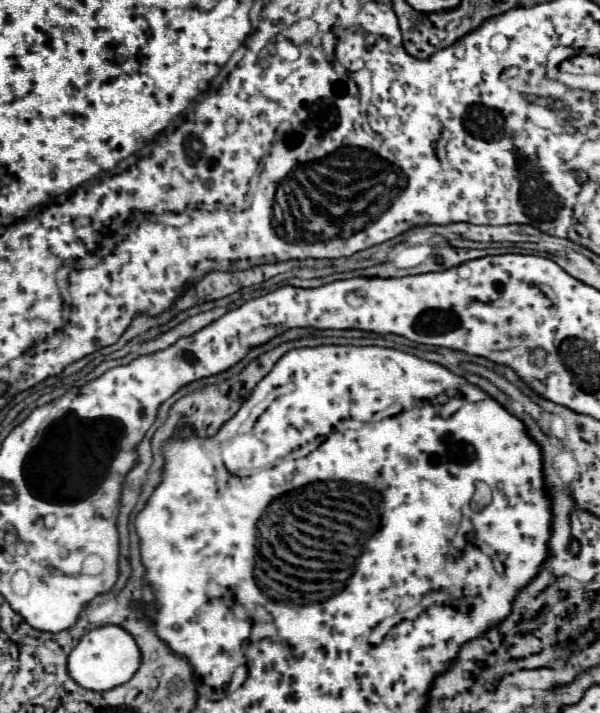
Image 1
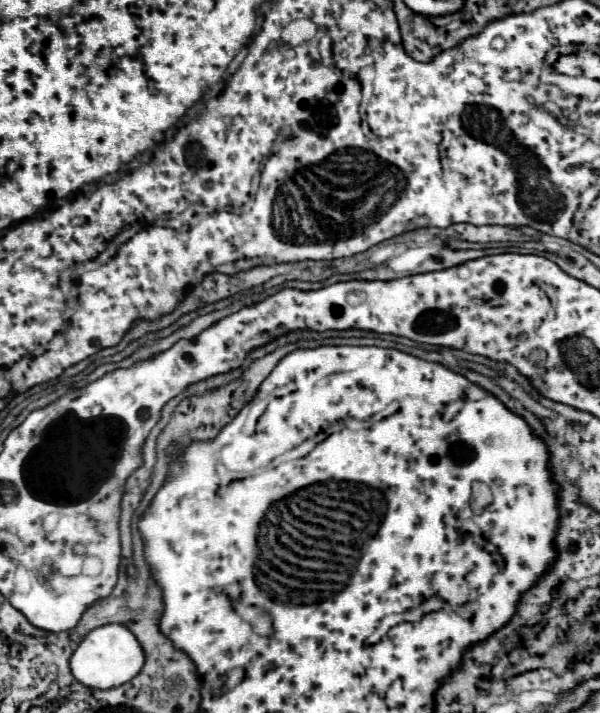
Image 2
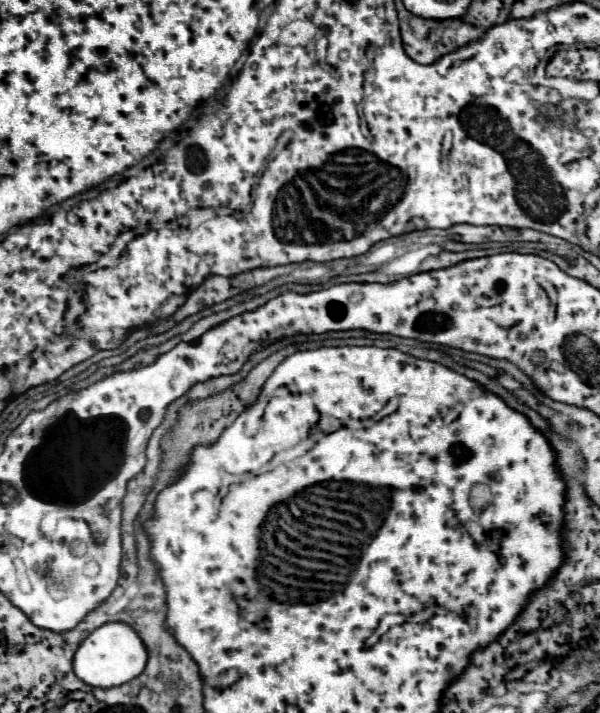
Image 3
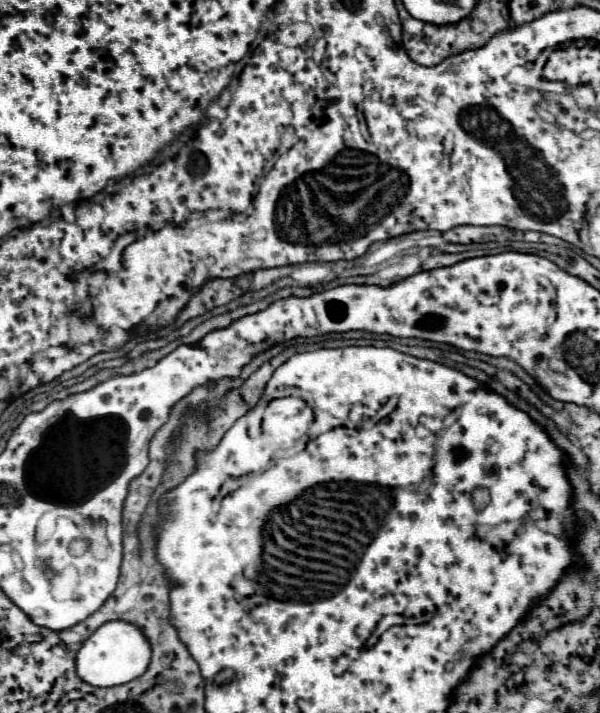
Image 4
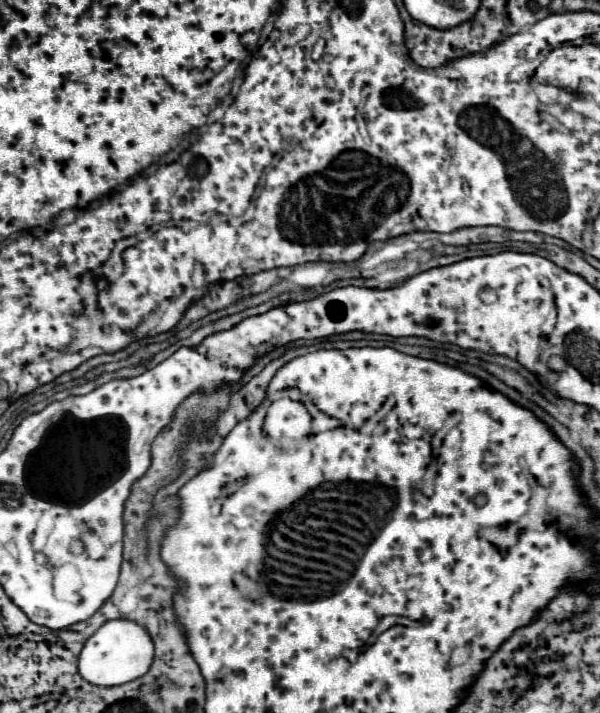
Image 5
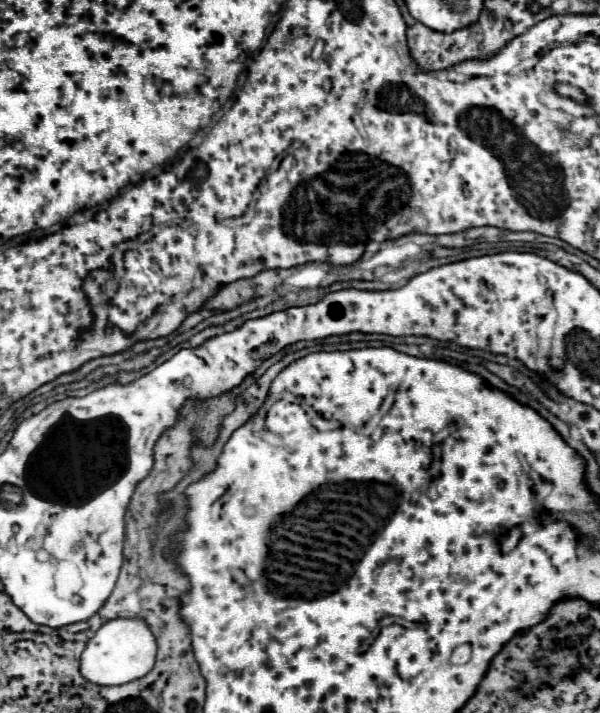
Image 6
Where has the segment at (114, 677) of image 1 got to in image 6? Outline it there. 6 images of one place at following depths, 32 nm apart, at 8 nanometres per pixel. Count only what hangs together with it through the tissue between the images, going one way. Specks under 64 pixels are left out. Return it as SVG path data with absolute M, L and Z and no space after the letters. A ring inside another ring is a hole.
M116 618L102 624L102 628L88 640L80 656L80 674L98 686L126 684L146 676L156 658L156 640L150 628L138 618Z

